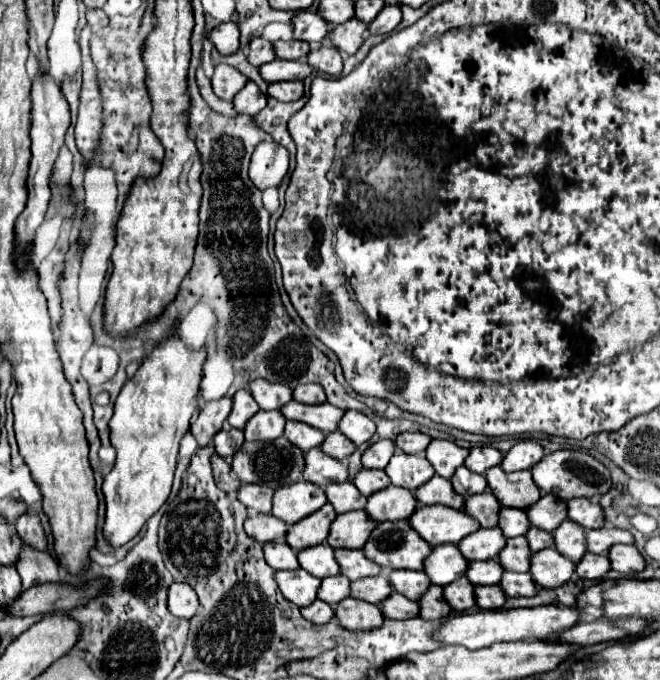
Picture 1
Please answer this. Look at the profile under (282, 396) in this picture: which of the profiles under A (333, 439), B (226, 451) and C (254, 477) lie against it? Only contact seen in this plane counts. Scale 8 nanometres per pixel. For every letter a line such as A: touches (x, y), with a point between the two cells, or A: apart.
A: apart
B: apart
C: apart

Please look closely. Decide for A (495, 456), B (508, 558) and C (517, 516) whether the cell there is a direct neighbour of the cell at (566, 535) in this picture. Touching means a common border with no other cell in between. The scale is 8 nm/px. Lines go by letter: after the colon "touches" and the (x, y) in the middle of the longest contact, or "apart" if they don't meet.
A: apart
B: apart
C: apart

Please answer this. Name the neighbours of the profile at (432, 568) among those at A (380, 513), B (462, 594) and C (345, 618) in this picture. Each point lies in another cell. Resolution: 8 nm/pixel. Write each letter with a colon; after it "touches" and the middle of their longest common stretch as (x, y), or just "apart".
A: apart
B: touches (454, 579)
C: apart

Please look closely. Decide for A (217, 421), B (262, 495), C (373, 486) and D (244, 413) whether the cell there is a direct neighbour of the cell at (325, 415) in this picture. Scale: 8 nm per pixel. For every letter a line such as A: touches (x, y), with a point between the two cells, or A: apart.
A: apart
B: apart
C: apart
D: apart

